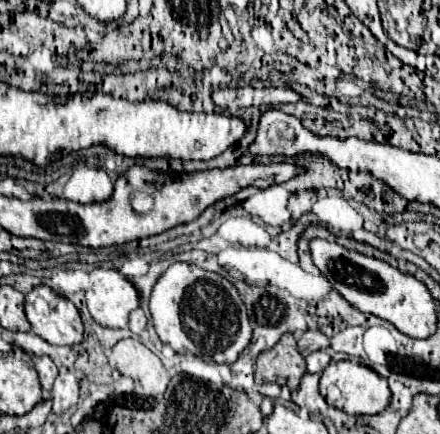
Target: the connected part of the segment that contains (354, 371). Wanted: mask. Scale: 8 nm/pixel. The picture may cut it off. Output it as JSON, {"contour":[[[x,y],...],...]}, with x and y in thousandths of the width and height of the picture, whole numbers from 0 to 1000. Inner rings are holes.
{"contour":[[[752,832],[743,841],[743,850],[730,859],[730,878],[725,878],[725,901],[730,910],[743,922],[759,922],[761,938],[793,952],[793,956],[852,956],[866,952],[889,919],[889,901],[880,892],[880,878],[857,864],[848,850],[802,836],[802,832]],[[759,906],[761,915],[752,910]],[[766,910],[775,910],[770,919]],[[766,922],[766,924],[764,924]]]}

